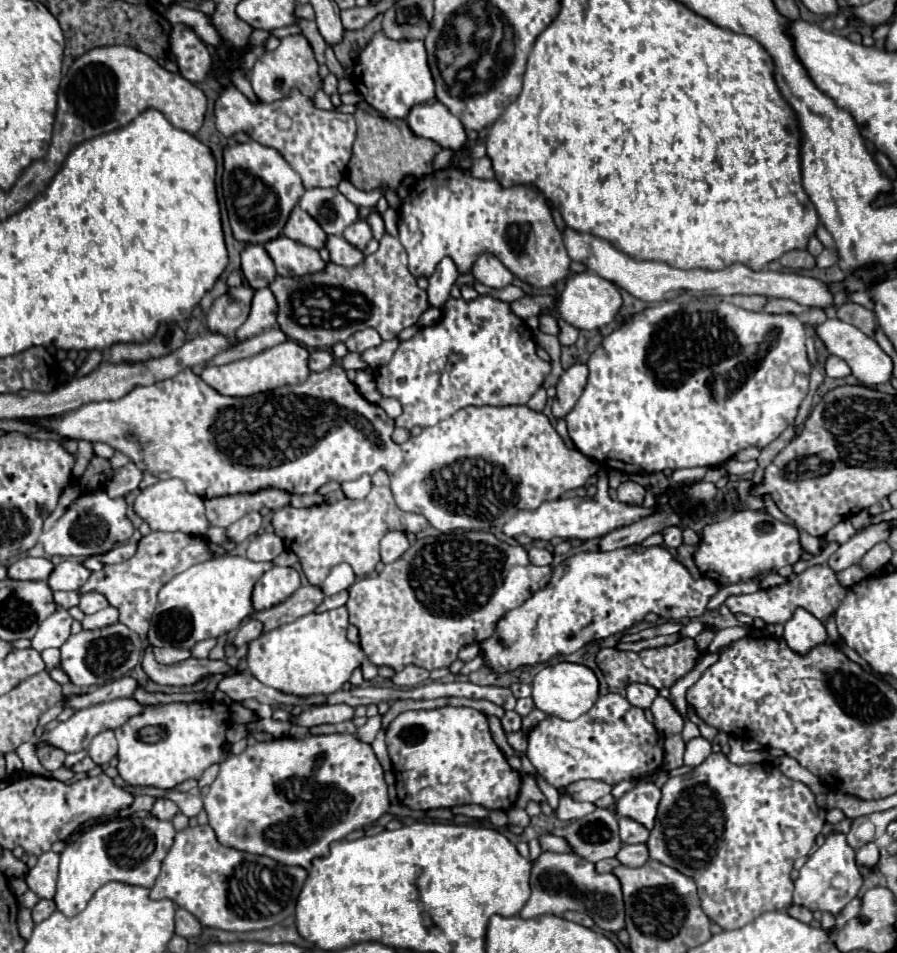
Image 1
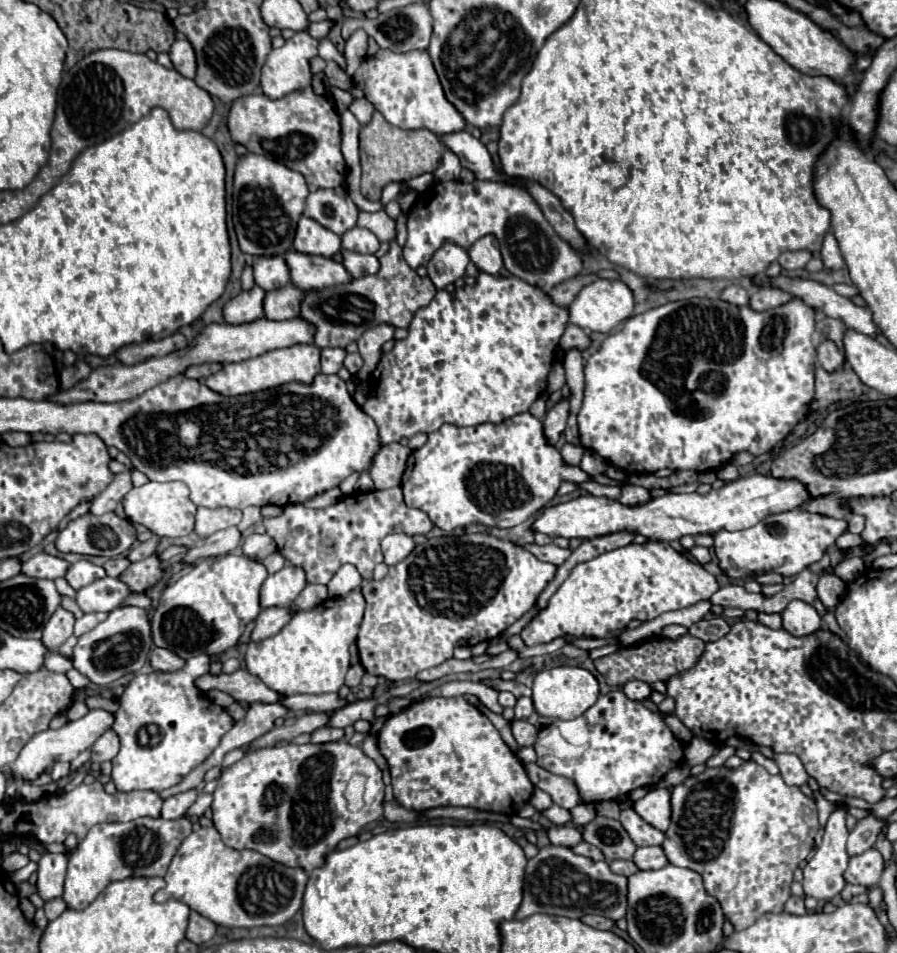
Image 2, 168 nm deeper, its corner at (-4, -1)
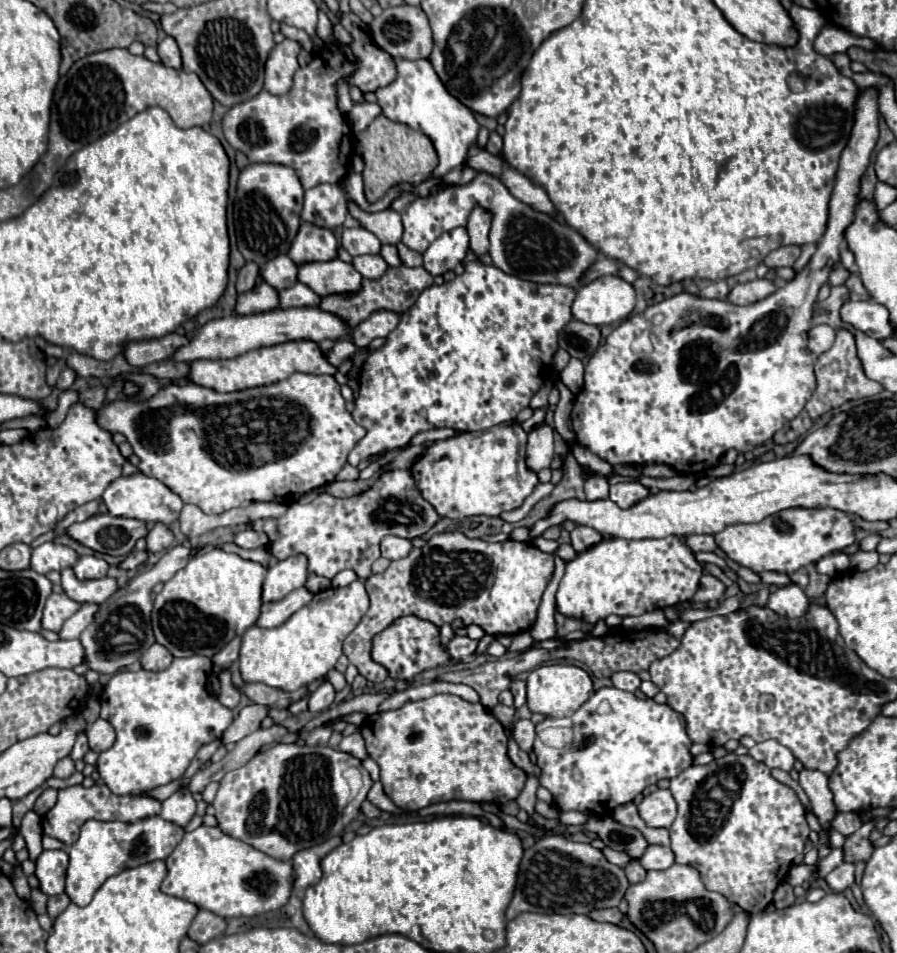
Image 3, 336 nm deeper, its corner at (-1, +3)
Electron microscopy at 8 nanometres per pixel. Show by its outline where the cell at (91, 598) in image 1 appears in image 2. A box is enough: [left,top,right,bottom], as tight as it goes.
[75,577,133,613]

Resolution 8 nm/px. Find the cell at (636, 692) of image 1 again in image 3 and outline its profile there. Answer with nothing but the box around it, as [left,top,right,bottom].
[610,671,640,693]

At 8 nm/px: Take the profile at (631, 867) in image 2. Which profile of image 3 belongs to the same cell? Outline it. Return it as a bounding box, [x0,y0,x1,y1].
[624,859,646,883]

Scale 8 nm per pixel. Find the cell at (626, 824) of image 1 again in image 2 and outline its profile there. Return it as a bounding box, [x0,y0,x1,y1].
[619,807,665,847]

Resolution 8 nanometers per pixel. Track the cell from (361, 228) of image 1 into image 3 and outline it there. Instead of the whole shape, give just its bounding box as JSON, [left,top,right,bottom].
[342,227,380,255]

